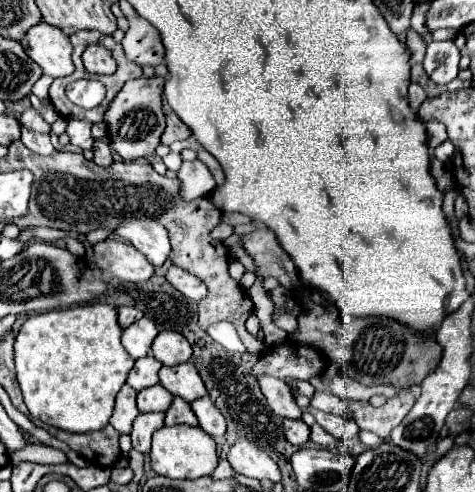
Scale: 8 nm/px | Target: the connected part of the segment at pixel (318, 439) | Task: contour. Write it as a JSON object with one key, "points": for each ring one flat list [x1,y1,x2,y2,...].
{"points":[[314,424,310,428,310,440,322,448,328,448,328,450,338,450,340,448,340,440,336,440,334,436,330,436,322,426]]}

